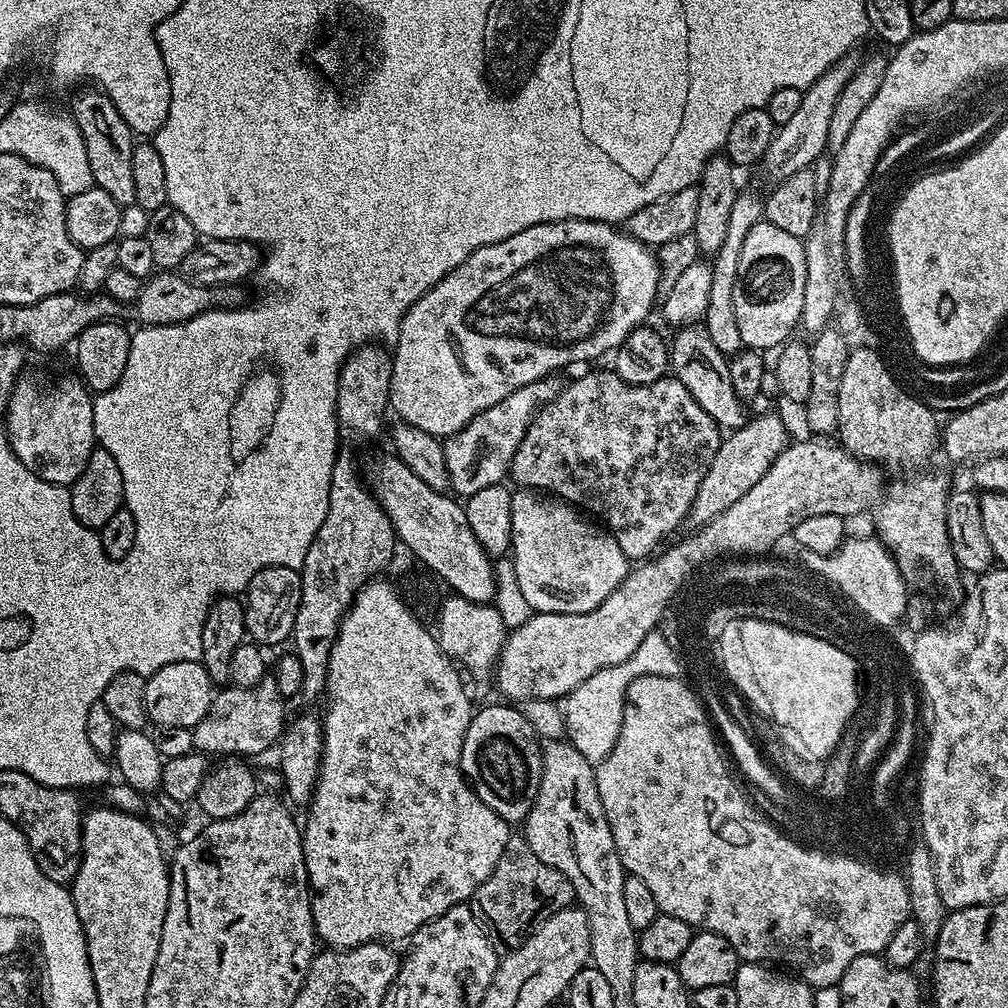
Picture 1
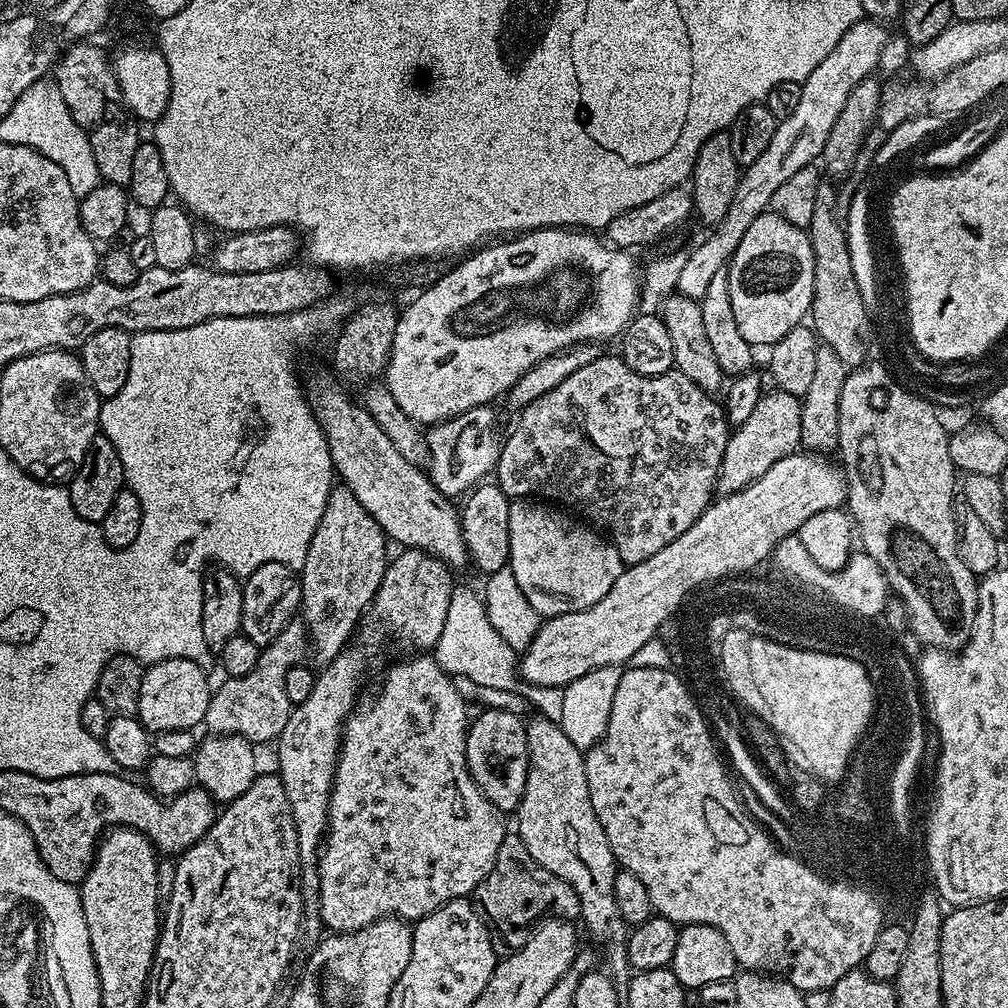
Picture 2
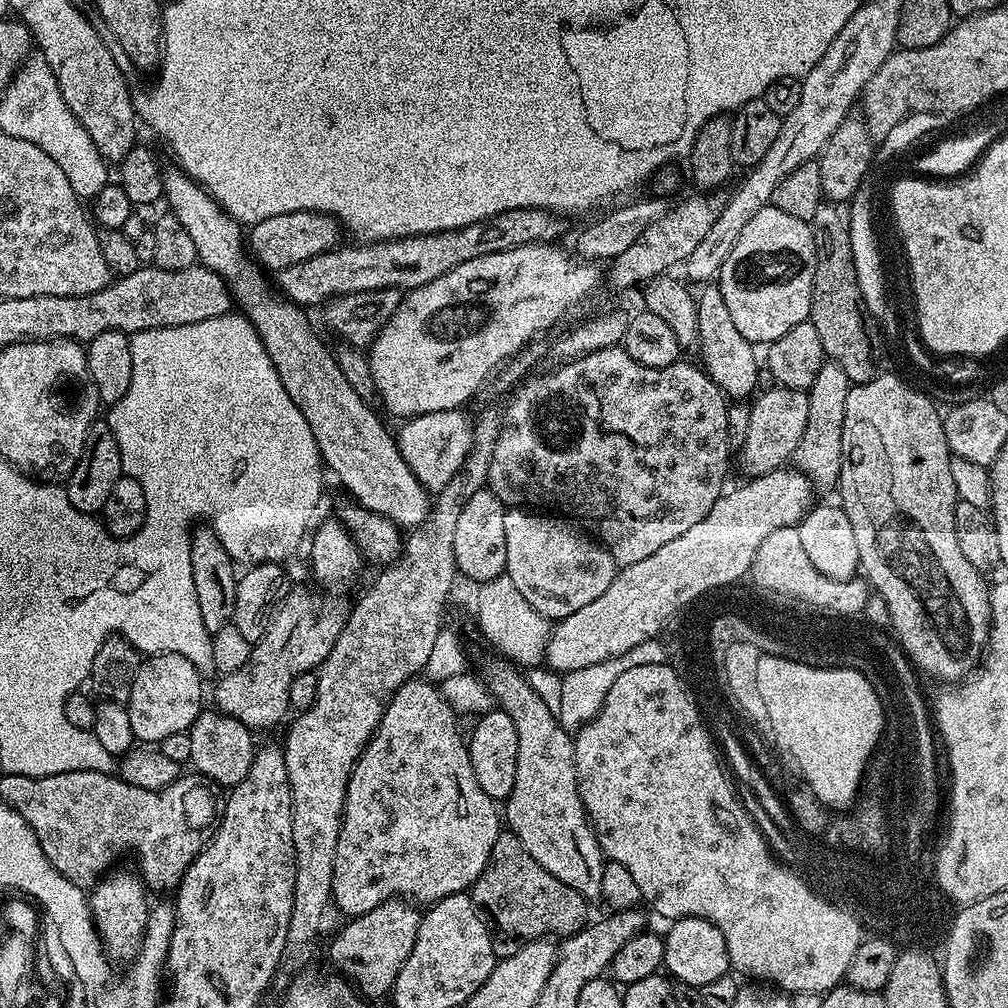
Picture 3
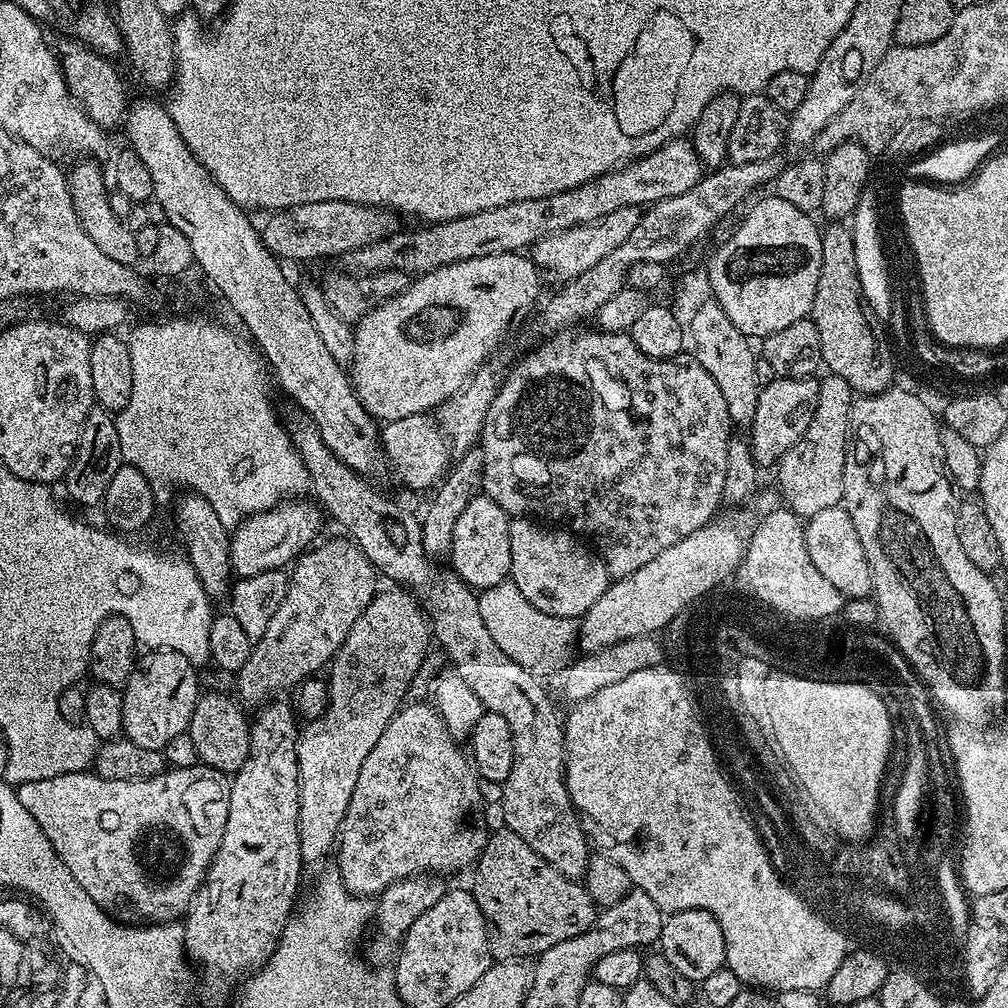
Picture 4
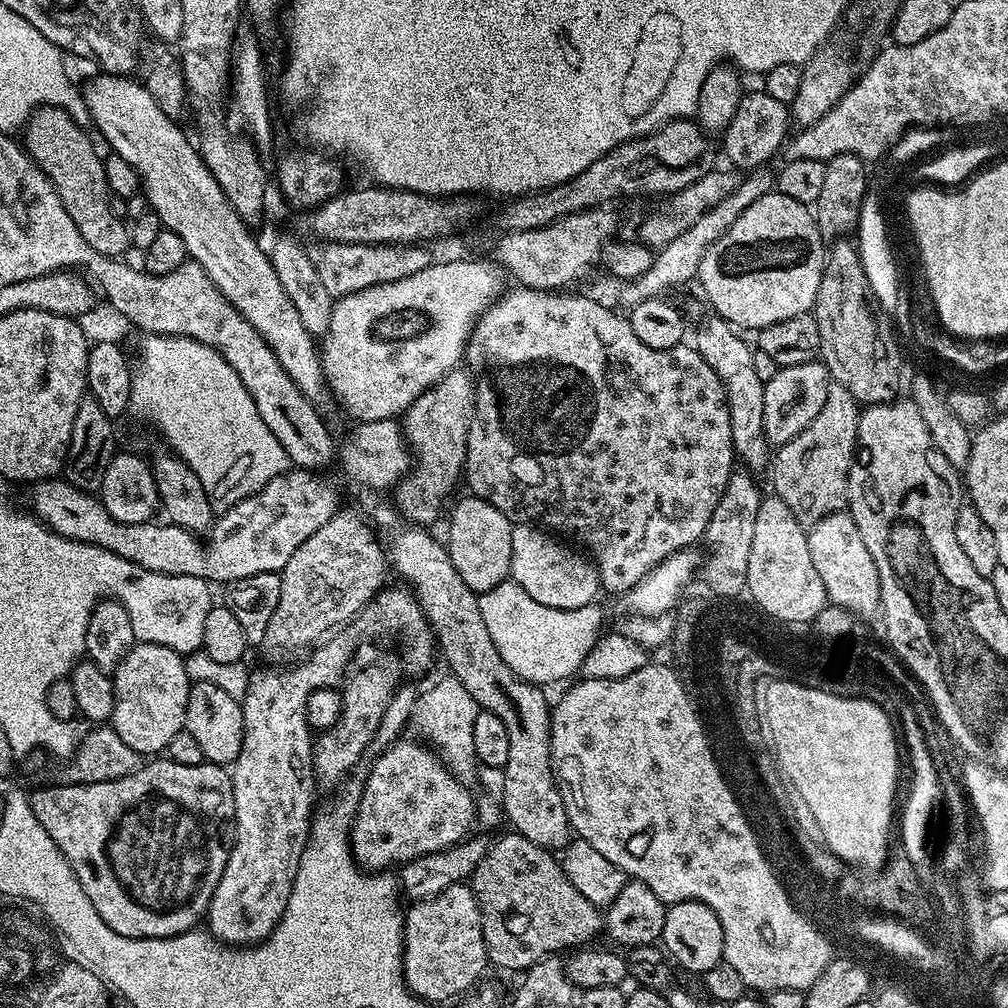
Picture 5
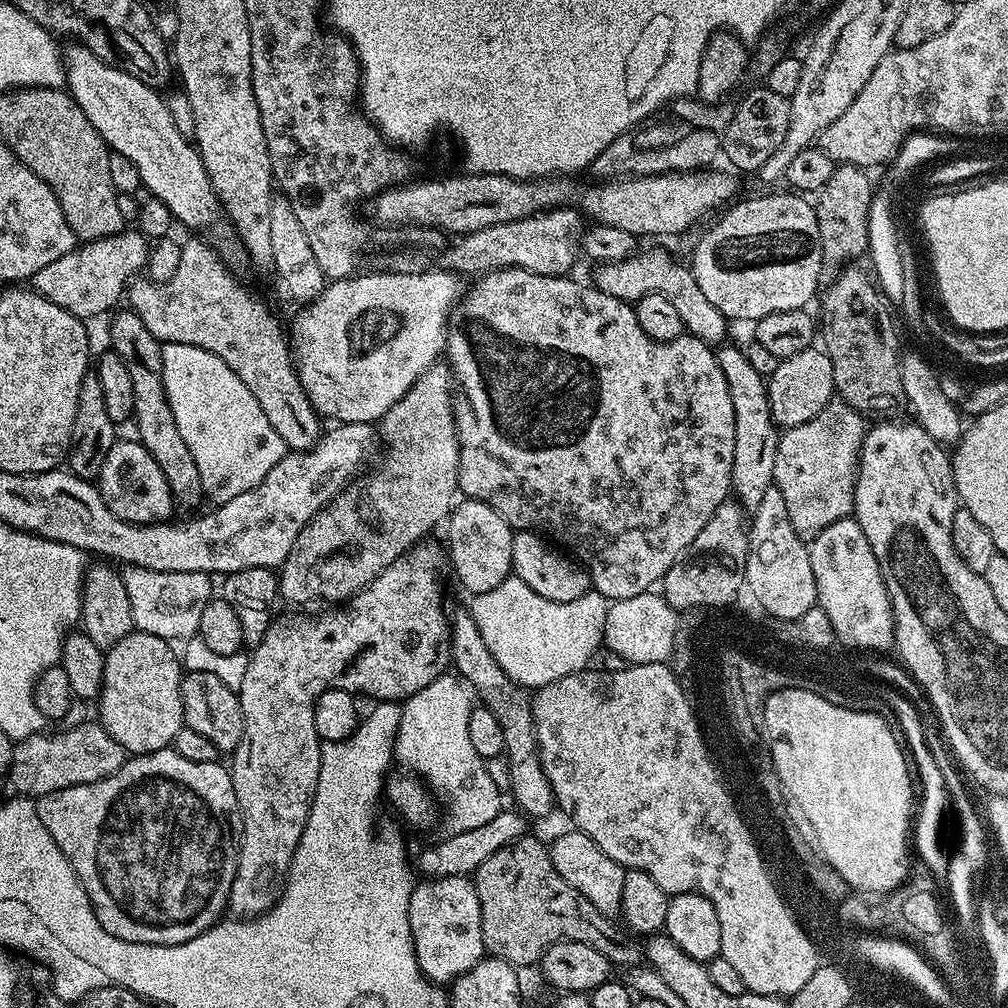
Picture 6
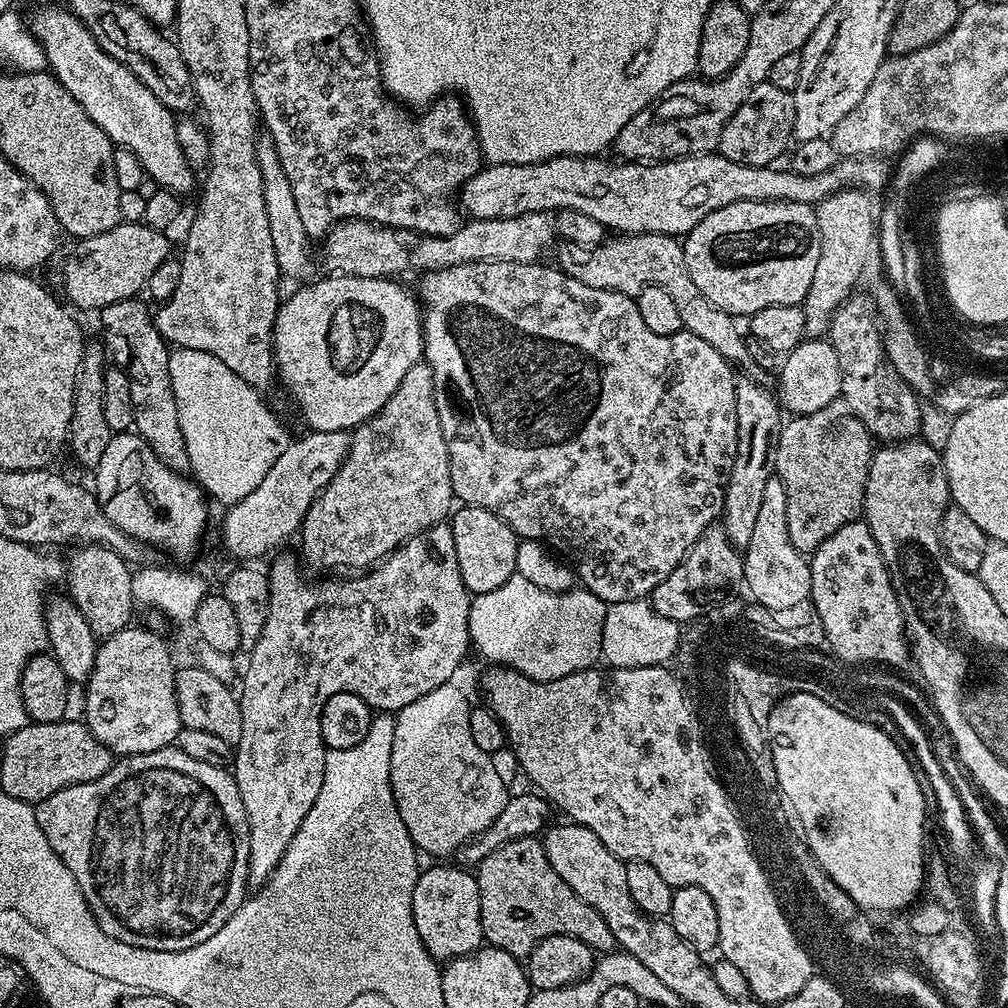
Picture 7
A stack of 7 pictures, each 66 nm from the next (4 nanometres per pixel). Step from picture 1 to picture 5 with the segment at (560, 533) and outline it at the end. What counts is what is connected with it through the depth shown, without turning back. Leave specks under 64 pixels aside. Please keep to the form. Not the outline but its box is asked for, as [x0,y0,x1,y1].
[510,525,602,610]

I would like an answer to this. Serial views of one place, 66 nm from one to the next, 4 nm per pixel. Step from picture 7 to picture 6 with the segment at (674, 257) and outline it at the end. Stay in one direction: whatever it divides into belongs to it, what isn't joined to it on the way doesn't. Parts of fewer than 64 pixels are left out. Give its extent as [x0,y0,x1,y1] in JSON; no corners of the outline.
[594,248,730,346]

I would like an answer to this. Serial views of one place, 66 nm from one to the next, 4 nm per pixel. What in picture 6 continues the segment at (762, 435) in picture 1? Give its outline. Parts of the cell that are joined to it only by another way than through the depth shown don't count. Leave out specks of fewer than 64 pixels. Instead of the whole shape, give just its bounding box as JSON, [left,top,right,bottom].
[767,346,836,429]

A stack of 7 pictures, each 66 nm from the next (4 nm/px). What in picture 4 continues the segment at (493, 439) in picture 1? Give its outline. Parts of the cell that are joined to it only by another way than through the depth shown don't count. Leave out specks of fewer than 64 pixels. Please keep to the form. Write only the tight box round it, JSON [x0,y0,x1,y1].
[380,412,450,489]

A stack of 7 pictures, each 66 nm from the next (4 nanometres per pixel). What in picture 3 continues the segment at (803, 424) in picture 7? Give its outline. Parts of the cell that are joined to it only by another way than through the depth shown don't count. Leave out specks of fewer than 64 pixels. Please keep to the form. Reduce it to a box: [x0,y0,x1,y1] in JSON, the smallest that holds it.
[791,362,852,489]

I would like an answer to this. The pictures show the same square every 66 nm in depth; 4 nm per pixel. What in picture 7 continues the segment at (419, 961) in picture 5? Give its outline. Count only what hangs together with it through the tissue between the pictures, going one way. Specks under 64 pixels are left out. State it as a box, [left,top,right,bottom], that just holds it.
[412,862,485,962]

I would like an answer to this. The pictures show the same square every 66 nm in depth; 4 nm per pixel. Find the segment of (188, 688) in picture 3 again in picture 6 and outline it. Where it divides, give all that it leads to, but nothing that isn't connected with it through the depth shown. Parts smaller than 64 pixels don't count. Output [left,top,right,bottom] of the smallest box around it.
[98,631,185,754]

